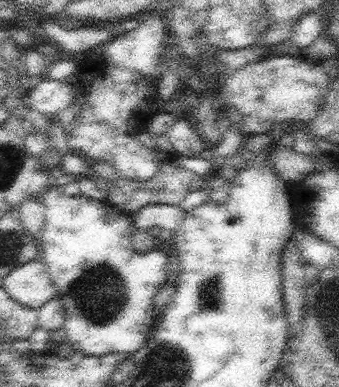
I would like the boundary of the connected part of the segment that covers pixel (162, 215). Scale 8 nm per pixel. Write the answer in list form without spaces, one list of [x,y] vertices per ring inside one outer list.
[[[155,203],[142,207],[131,216],[138,231],[159,227],[168,229],[174,235],[183,223],[185,212],[180,205]]]

